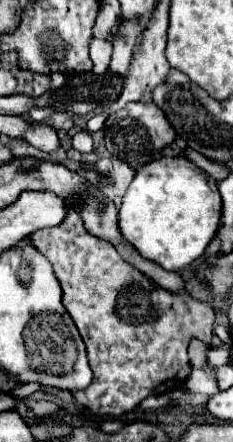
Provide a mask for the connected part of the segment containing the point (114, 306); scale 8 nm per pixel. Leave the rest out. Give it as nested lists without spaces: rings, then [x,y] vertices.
[[[68,210],[60,226],[36,230],[36,234],[30,234],[26,242],[36,246],[36,250],[40,250],[40,254],[44,254],[52,262],[54,274],[62,288],[64,308],[72,316],[86,344],[88,362],[94,372],[94,378],[88,388],[74,392],[74,398],[82,406],[86,406],[90,412],[100,416],[118,416],[120,410],[122,412],[134,410],[150,394],[160,396],[170,392],[176,384],[176,376],[178,376],[178,388],[182,388],[182,384],[186,382],[192,370],[188,366],[188,354],[186,354],[190,340],[192,338],[212,340],[212,328],[214,328],[212,306],[194,300],[190,294],[176,296],[166,288],[150,282],[150,278],[138,268],[130,266],[110,242],[104,242],[88,234],[82,226],[80,216],[74,210]]]

